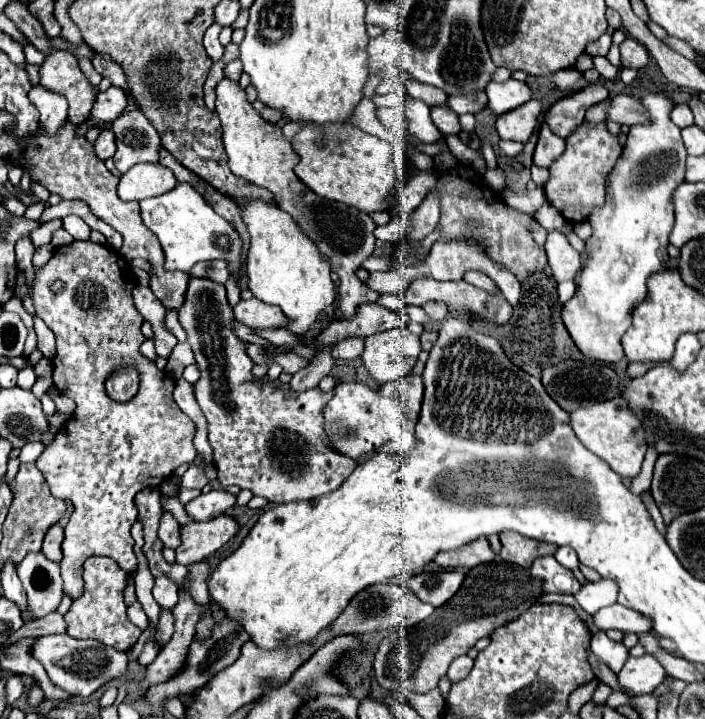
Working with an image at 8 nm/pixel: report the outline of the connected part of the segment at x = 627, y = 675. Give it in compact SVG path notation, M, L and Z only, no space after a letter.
M654 655L644 657L628 657L622 671L618 673L618 681L622 687L632 691L634 695L652 693L666 677L664 667L656 661Z

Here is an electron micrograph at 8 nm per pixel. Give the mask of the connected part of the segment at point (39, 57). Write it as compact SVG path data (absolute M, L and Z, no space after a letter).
M30 42L24 47L26 62L33 65L41 65L45 59L45 55L38 51Z

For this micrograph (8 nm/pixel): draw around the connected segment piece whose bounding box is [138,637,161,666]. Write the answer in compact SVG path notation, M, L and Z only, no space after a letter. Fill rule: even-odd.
M152 637L144 646L144 650L139 656L138 662L140 665L149 665L152 663L158 655L161 647L157 644L154 637ZM156 646L156 647L155 647Z

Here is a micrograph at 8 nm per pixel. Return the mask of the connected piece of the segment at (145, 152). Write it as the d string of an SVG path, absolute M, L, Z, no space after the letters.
M142 111L118 117L112 123L112 131L116 137L116 153L112 159L120 173L126 173L136 163L158 163L158 149L162 143Z

